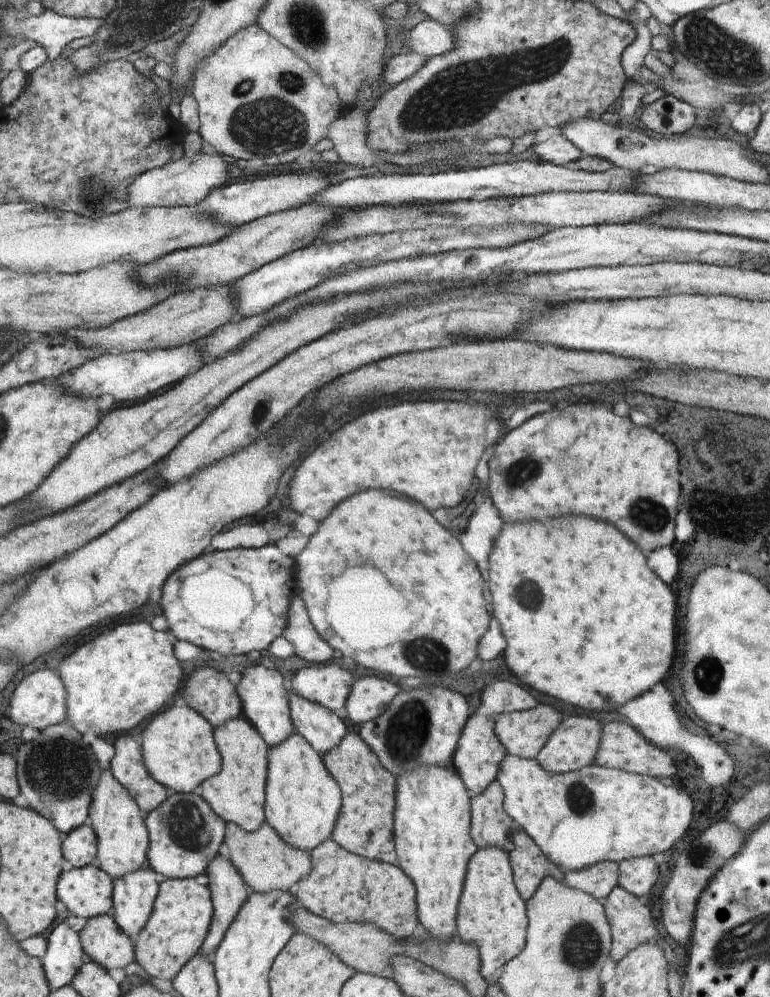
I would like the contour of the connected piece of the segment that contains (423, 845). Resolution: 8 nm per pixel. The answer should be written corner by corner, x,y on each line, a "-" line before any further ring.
418,766
396,776
394,842
399,867
415,882
417,917
430,938
450,940
456,933
456,914
466,880
466,868
478,847
471,837
471,795
460,776
448,767

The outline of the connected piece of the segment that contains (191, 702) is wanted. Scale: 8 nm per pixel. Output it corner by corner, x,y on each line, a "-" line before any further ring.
211,666
196,668
184,685
187,705
213,727
242,716
242,702
226,673

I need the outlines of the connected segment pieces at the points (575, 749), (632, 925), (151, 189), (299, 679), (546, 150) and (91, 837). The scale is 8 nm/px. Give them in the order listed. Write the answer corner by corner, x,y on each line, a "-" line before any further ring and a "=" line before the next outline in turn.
570,716
562,719
558,728
552,732
544,748
538,752
535,759
544,770
554,774
577,771
591,765
597,755
602,727
603,724
598,720
586,716
=
620,885
614,887
614,890
606,896
602,903
611,928
612,948
610,950
610,958
612,958
612,962
620,962
630,950
634,950
634,948
640,946
640,944
644,944
644,942
656,942
656,944
662,946
664,955
666,956
667,966
674,966
679,977
684,980
685,974
677,964
675,953
672,948
664,942
662,935
656,930
656,926
654,926
654,922
652,922
649,907
641,904
637,896
626,892
=
204,148
192,158
182,156
180,160
168,162
138,175
129,188
130,207
178,207
197,206
212,189
231,182
228,170
230,166
218,154
205,152
=
340,665
303,667
288,684
289,691
331,711
342,708
355,683
354,676
=
562,134
553,135
544,142
534,143
533,146
532,150
536,152
539,160
563,167
567,162
571,164
585,155
=
84,824
69,832
64,847
70,866
78,868
95,864
98,852
97,833
91,824

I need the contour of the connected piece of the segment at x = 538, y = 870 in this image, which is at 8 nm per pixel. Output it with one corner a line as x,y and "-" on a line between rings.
511,830
510,840
514,843
514,850
509,852
509,861
516,890
522,900
530,900
546,876
563,881
565,870
552,864
524,831

